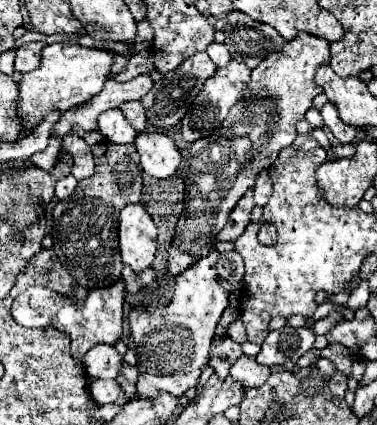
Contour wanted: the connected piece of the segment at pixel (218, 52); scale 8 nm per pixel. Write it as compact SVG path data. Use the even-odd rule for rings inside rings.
M212 43L208 49L206 49L206 53L210 55L210 59L216 63L216 67L226 67L228 63L230 63L230 53L228 53L228 49L226 49L226 45L222 45L222 43Z

